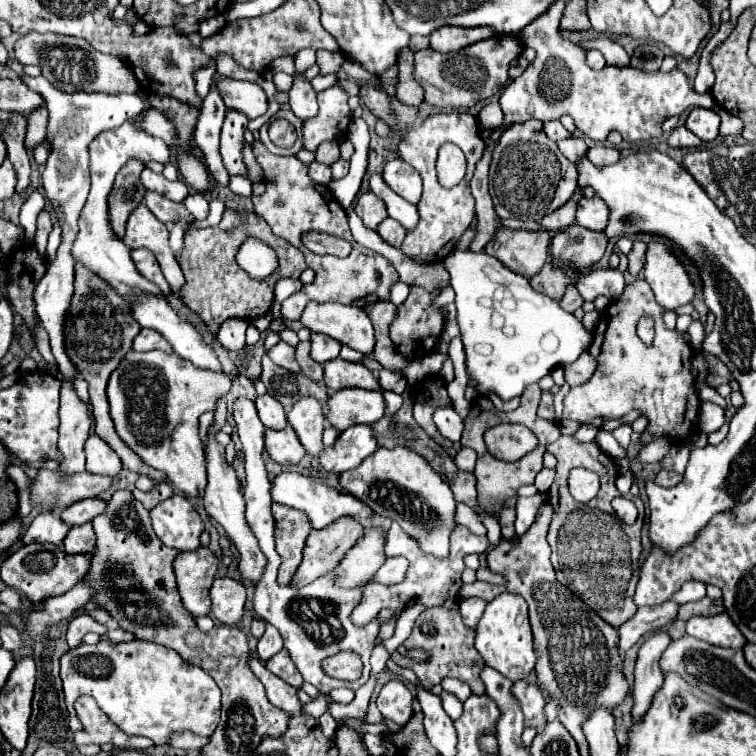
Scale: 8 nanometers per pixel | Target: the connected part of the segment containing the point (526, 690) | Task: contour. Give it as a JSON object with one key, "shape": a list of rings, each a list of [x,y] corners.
{"shape":[[[520,680],[512,686],[512,694],[522,702],[526,726],[534,726],[536,730],[542,730],[544,728],[544,704],[546,704],[546,700],[544,700],[540,688]]]}

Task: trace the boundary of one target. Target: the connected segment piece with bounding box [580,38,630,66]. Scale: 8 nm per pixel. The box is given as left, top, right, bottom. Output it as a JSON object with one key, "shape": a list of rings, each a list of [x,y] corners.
{"shape":[[[610,38],[588,40],[588,42],[582,42],[580,46],[582,46],[584,50],[598,48],[598,50],[604,54],[608,66],[630,66],[630,58],[628,58],[626,50],[624,50],[620,44],[616,44],[614,40],[610,40]]]}

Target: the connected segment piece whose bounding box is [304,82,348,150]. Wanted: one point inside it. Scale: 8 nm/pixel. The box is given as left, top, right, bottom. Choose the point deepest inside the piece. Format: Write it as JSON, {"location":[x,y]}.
{"location":[327,125]}

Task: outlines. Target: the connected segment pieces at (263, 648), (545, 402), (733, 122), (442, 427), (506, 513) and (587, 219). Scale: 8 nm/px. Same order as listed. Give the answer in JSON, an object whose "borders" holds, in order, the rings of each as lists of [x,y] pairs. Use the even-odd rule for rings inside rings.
{"borders":[[[[266,624],[266,632],[264,636],[258,640],[258,646],[256,646],[256,652],[258,652],[258,658],[262,662],[266,662],[272,654],[280,652],[282,650],[282,638],[280,638],[280,632],[272,626],[272,624]]],[[[542,392],[542,400],[540,400],[540,406],[538,406],[538,416],[546,418],[550,422],[556,422],[554,404],[552,404],[552,392]]],[[[723,108],[717,110],[720,116],[719,134],[721,136],[738,135],[743,129],[743,122],[740,118],[726,112]]],[[[438,408],[438,412],[434,412],[434,424],[438,426],[438,432],[444,438],[452,442],[460,440],[464,424],[462,424],[462,418],[454,412],[454,408]]],[[[502,508],[500,514],[498,514],[498,522],[500,522],[500,528],[502,528],[502,536],[504,540],[512,540],[514,538],[514,508]]],[[[594,196],[592,200],[582,198],[578,204],[578,212],[576,212],[576,222],[588,230],[596,230],[602,232],[606,228],[610,220],[610,210],[608,206],[602,202],[602,198]]]]}

